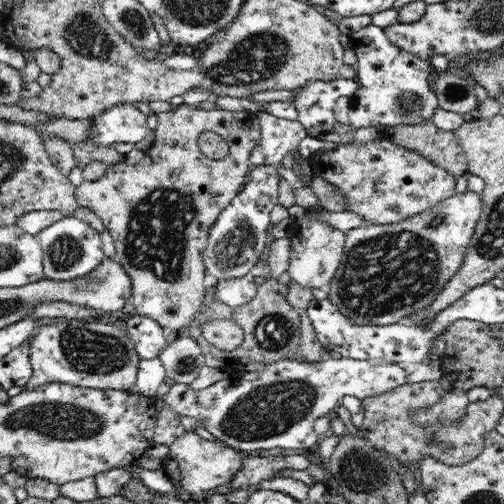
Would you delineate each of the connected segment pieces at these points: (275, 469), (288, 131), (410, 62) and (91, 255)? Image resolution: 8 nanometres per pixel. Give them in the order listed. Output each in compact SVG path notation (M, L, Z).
M292 454L278 457L250 457L250 455L244 455L241 469L231 481L228 481L226 485L219 486L218 489L213 490L213 494L228 494L228 492L236 492L236 490L248 489L250 485L256 485L262 480L268 480L268 478L280 477L282 470L296 470L303 471L310 466L310 460L301 454Z
M265 111L258 113L258 119L262 129L262 140L258 148L266 158L266 165L280 167L285 156L298 150L302 140L308 136L298 120L277 118Z
M374 23L356 32L354 40L354 47L359 50L359 86L354 95L336 102L334 113L338 123L357 130L372 126L383 132L394 126L426 124L432 121L434 111L440 107L431 86L433 69L430 62L396 48L388 40L384 29Z
M63 216L36 237L43 250L43 271L46 279L80 278L81 275L90 274L92 270L96 270L96 266L100 266L100 262L106 257L103 253L100 233L90 223L76 216Z

